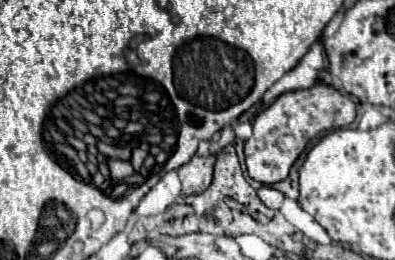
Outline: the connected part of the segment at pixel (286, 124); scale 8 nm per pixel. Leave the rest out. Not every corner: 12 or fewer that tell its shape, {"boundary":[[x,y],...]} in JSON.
{"boundary":[[330,86],[282,94],[252,122],[248,174],[284,180],[312,138],[356,118]]}

